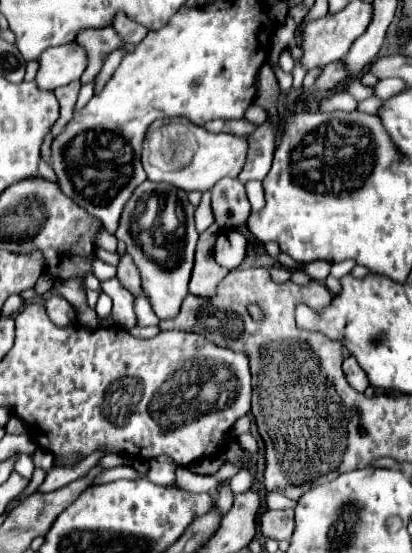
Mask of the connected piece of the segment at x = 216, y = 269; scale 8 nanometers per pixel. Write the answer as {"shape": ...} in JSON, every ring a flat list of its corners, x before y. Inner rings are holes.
{"shape":[[211,224,201,236,197,244,197,254,195,254,195,266,189,282,189,292,193,296,215,296,215,288,223,276,229,274,227,268,221,268,215,264,213,258,213,244,215,244,215,232,219,232,217,224]]}

